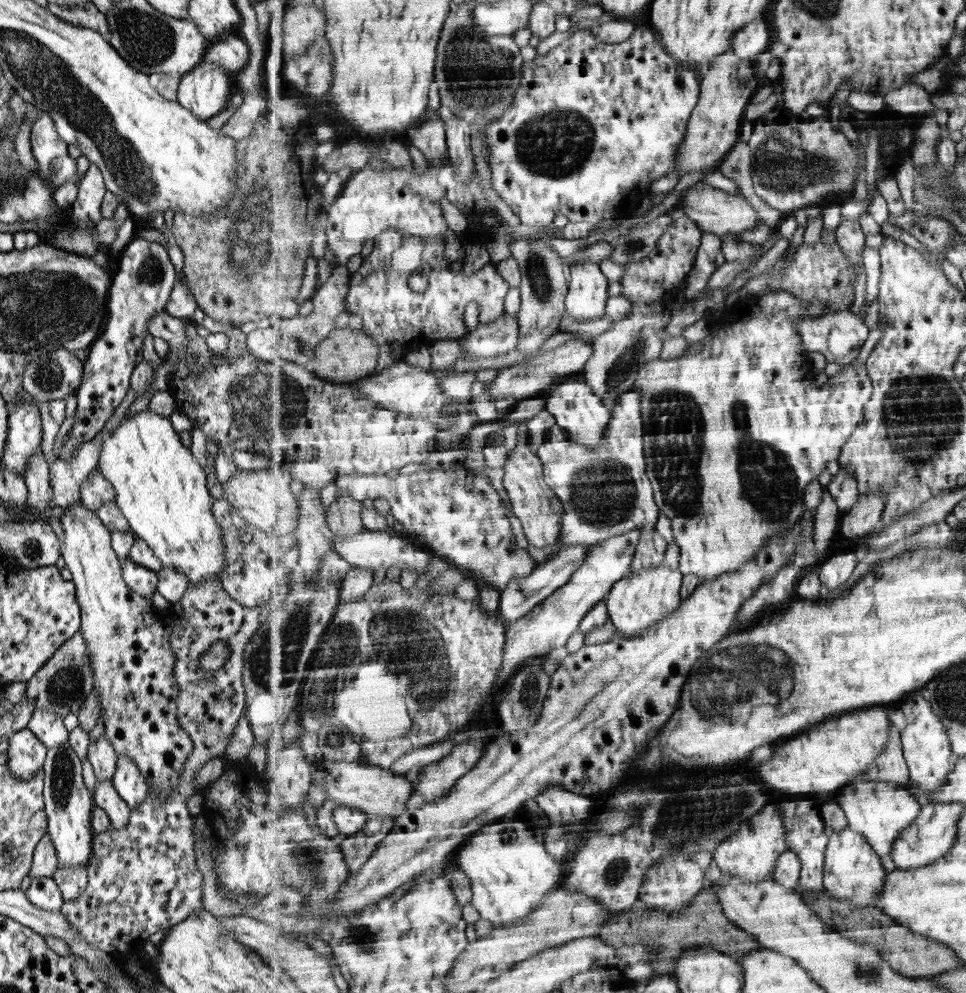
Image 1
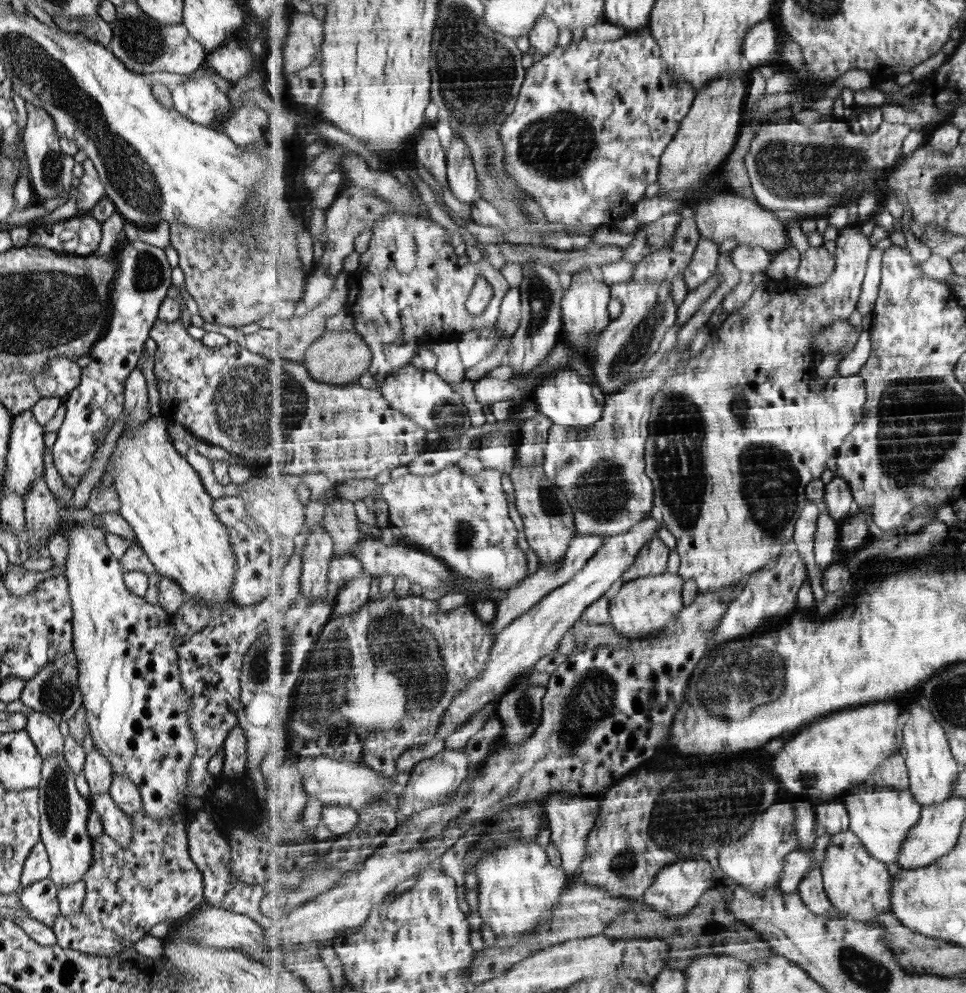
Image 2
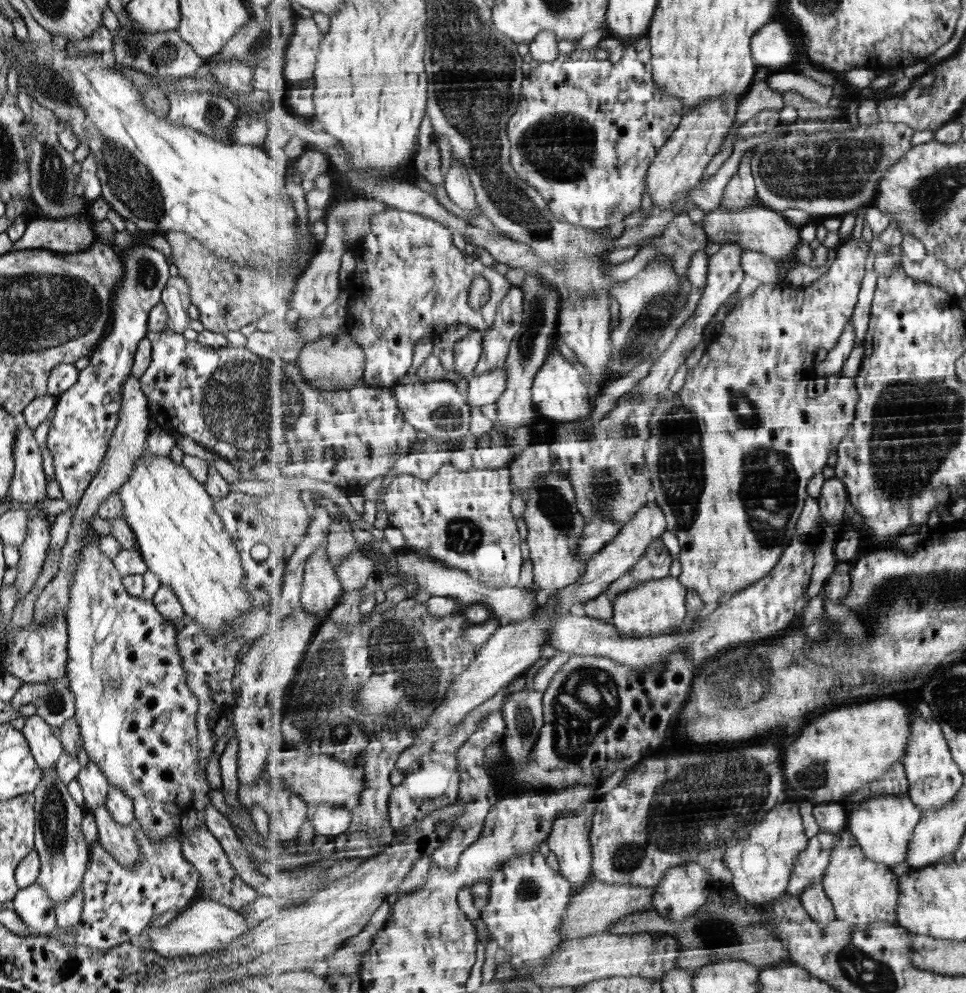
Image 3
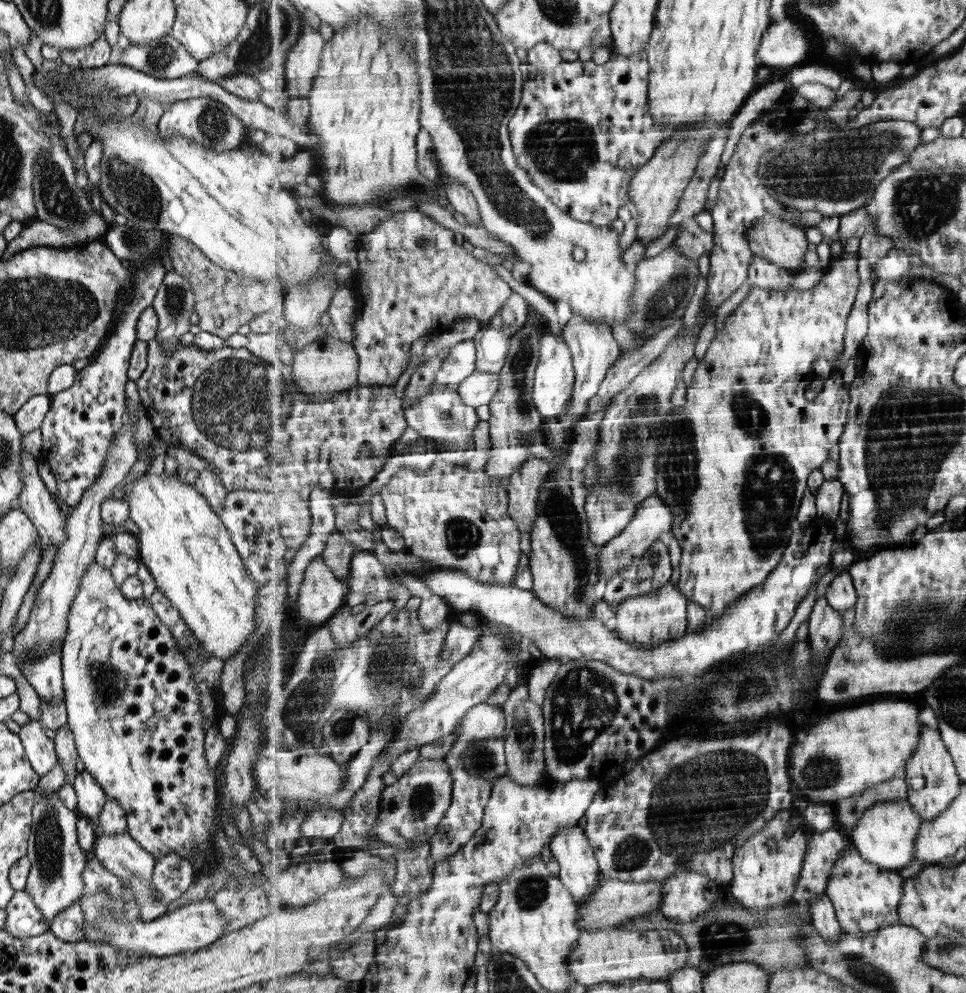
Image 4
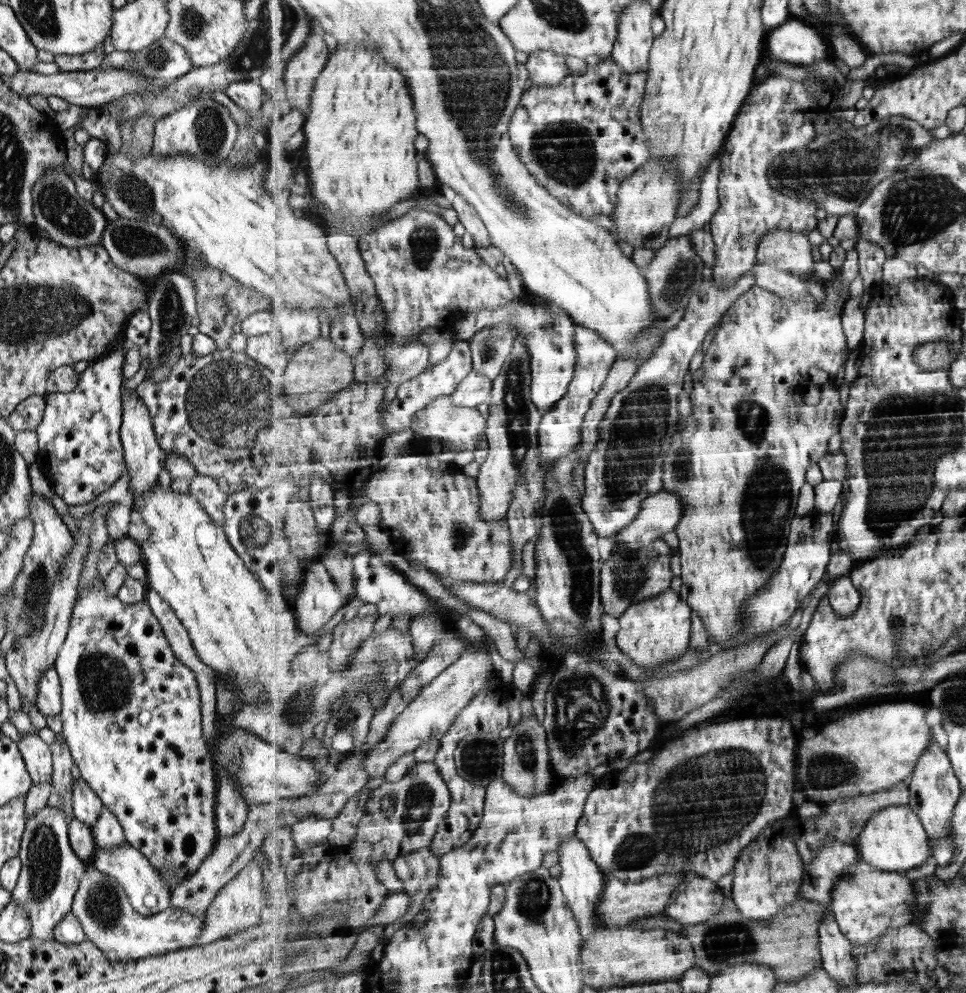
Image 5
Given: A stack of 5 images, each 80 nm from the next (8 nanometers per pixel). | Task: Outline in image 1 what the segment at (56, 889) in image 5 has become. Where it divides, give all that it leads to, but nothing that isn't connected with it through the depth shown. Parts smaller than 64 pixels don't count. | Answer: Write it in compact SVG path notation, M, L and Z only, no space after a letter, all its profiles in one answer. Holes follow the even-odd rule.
M68 742L47 750L42 765L42 801L46 818L46 834L55 850L57 866L86 866L94 835L90 827L90 816L94 807L92 795L81 780L81 761L76 752L68 748Z

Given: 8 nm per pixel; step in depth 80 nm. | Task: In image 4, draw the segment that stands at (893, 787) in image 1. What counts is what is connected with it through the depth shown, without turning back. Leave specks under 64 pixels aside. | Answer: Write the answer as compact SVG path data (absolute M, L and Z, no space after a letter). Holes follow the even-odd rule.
M908 799L879 802L867 810L856 824L851 839L863 858L885 870L899 871L901 868L907 868L918 858L916 842L922 823L922 815L914 809Z

